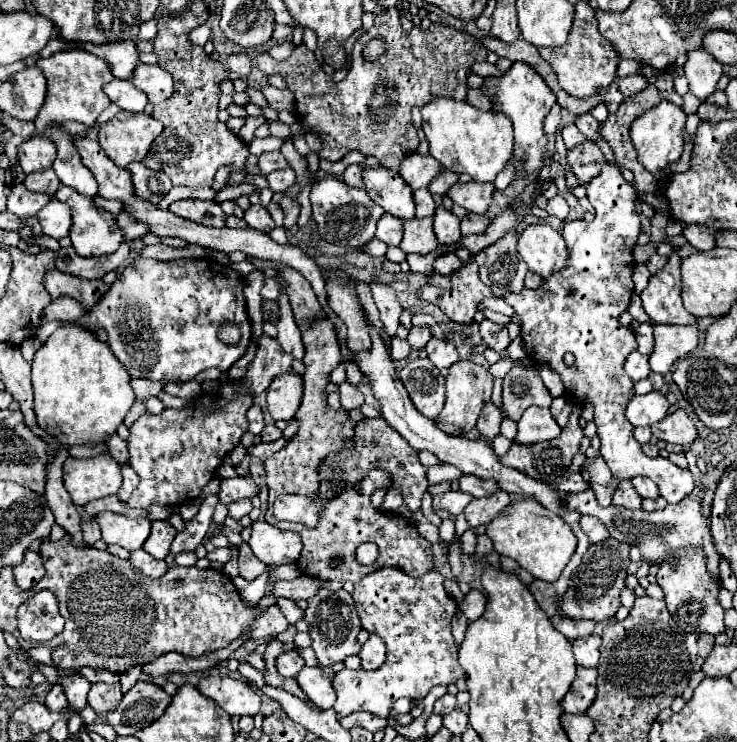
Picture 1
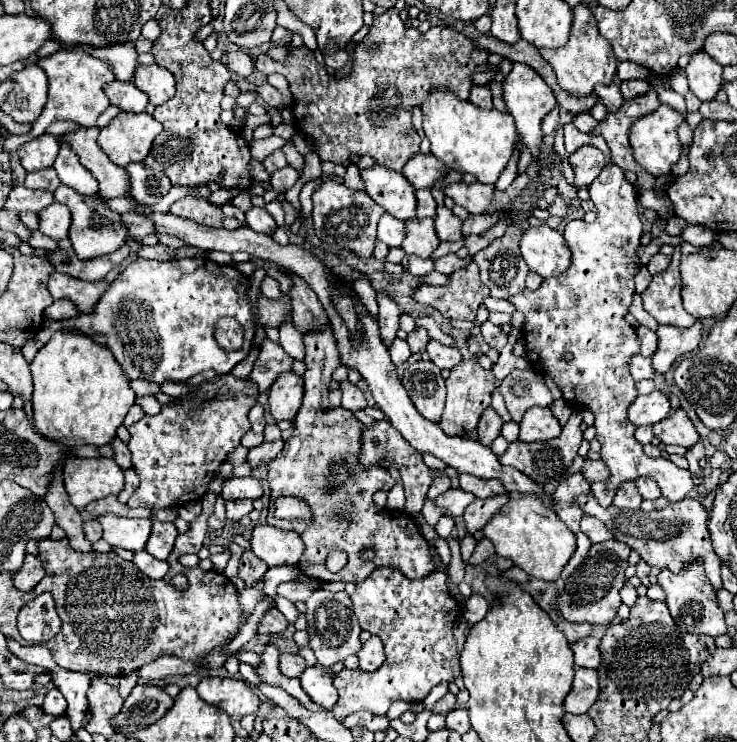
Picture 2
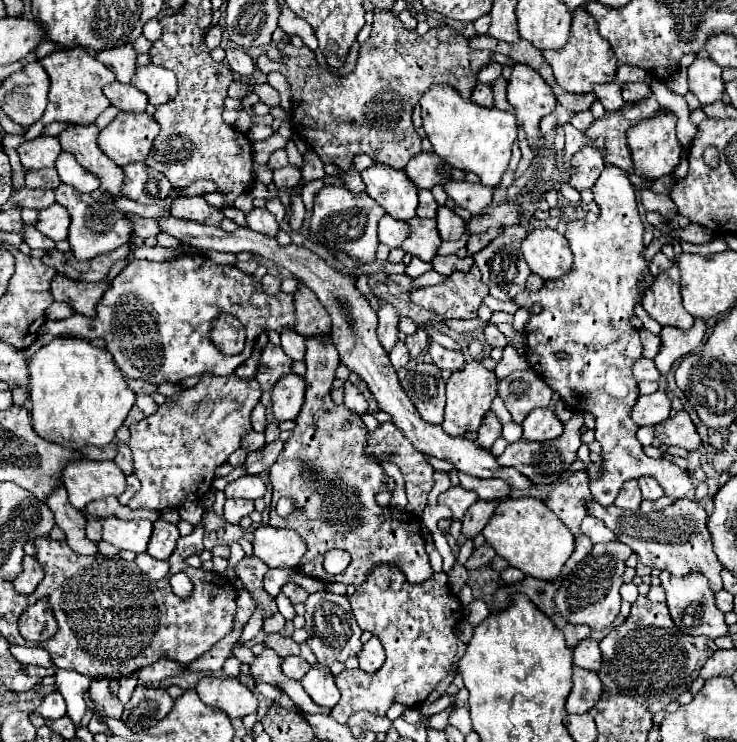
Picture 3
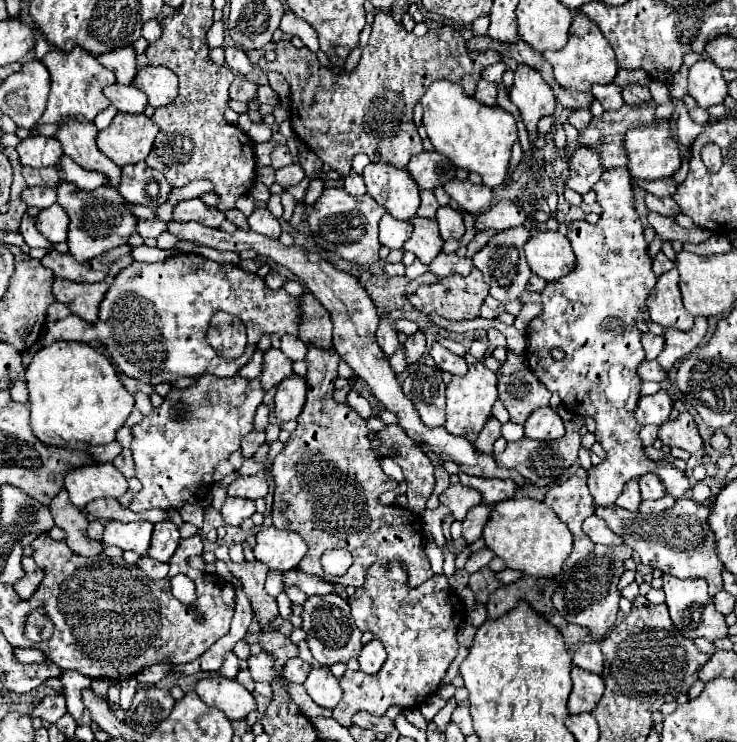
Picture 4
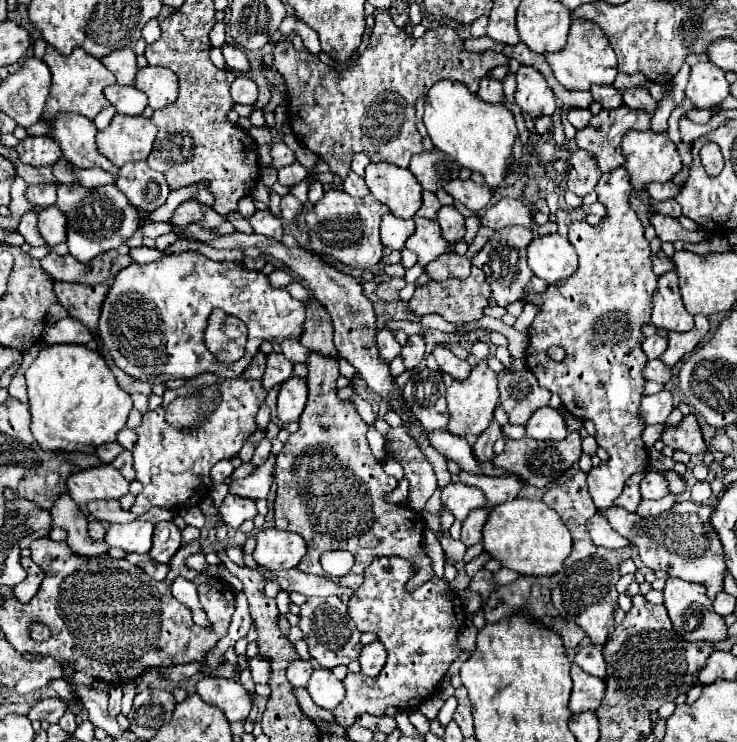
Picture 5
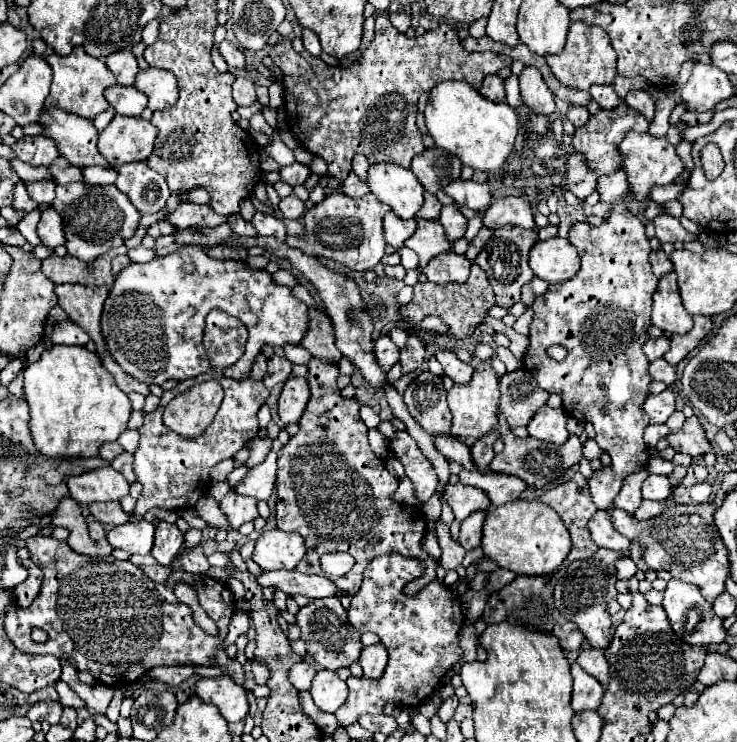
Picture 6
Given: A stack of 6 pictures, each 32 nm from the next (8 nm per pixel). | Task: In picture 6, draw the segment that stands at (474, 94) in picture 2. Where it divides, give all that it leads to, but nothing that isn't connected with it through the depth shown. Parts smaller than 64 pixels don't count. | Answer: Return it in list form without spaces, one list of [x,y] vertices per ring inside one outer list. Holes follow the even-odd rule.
[[[496,74],[486,76],[484,84],[480,88],[480,94],[484,94],[488,100],[492,102],[504,102],[506,100],[506,92],[504,92],[504,80]]]

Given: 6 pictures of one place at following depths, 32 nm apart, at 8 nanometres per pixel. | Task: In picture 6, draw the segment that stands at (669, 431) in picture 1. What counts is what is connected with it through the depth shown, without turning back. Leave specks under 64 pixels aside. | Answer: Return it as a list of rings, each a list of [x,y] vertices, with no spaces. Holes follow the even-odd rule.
[[[696,416],[690,418],[690,420],[686,420],[684,430],[672,432],[672,434],[668,436],[668,440],[670,440],[670,444],[672,444],[672,448],[674,448],[676,452],[690,454],[692,458],[704,456],[704,454],[708,454],[708,452],[716,452],[714,446],[708,442],[708,438],[706,438],[706,434],[704,434],[704,428],[702,428],[702,424],[698,422]]]

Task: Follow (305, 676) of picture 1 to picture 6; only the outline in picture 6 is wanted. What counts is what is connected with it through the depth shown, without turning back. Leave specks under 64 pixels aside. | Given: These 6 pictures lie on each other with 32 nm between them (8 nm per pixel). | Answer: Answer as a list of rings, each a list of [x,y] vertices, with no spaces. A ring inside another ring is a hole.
[[[320,670],[312,682],[310,694],[320,710],[334,714],[336,708],[344,704],[348,696],[348,688],[346,688],[346,682],[340,680],[334,672]]]

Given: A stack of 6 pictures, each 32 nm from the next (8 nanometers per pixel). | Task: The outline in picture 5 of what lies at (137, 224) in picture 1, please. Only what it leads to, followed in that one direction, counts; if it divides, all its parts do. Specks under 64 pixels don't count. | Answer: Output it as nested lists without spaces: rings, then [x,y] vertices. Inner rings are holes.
[[[150,222],[150,224],[144,224],[144,226],[142,226],[142,232],[144,232],[144,236],[158,238],[158,236],[162,236],[162,234],[172,232],[172,224],[170,224],[170,222]]]

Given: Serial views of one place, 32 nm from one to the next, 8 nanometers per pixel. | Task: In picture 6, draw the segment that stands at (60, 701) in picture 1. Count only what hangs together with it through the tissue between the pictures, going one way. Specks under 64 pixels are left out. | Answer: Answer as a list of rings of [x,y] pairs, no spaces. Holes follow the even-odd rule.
[[[36,702],[28,708],[26,712],[30,722],[48,722],[48,724],[58,724],[62,716],[62,704],[58,702]]]

